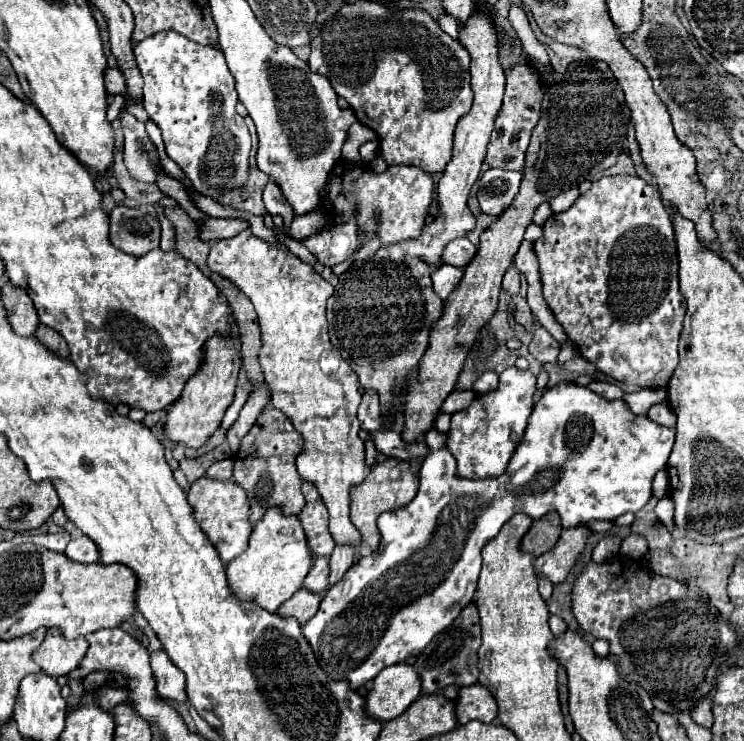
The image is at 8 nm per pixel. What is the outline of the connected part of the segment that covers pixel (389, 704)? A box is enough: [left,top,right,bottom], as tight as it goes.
[367,664,421,722]

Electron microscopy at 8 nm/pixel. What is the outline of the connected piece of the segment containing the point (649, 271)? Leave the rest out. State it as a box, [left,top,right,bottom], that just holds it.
[535,176,685,388]

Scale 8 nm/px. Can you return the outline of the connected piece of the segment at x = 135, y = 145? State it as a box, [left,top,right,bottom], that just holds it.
[119,114,169,184]

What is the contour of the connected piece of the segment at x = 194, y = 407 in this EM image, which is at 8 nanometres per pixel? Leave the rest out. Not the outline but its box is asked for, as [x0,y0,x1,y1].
[165,334,241,448]

